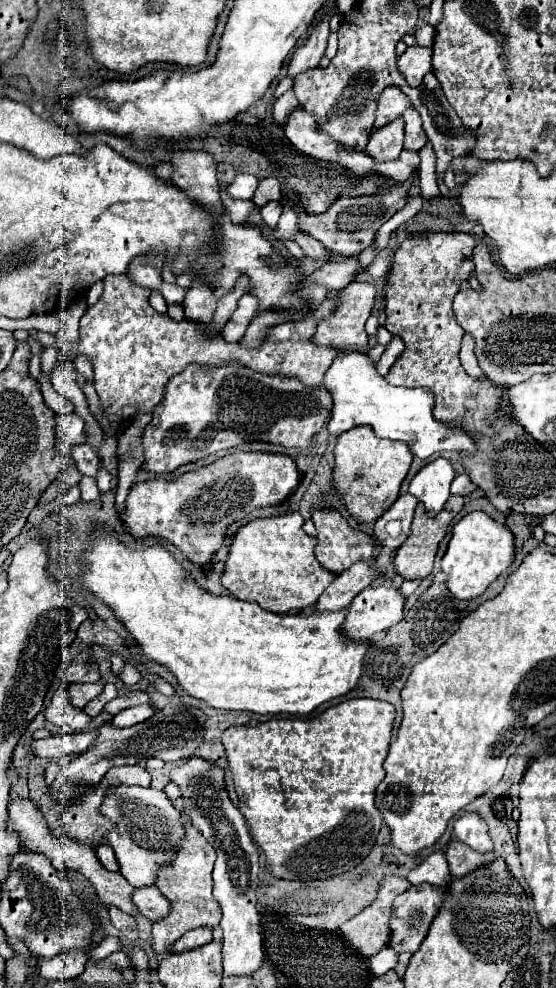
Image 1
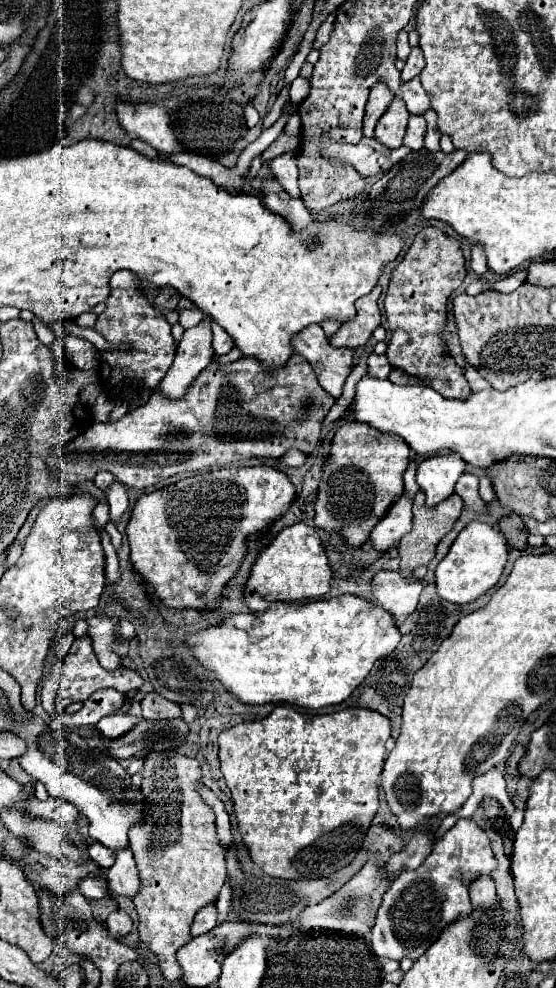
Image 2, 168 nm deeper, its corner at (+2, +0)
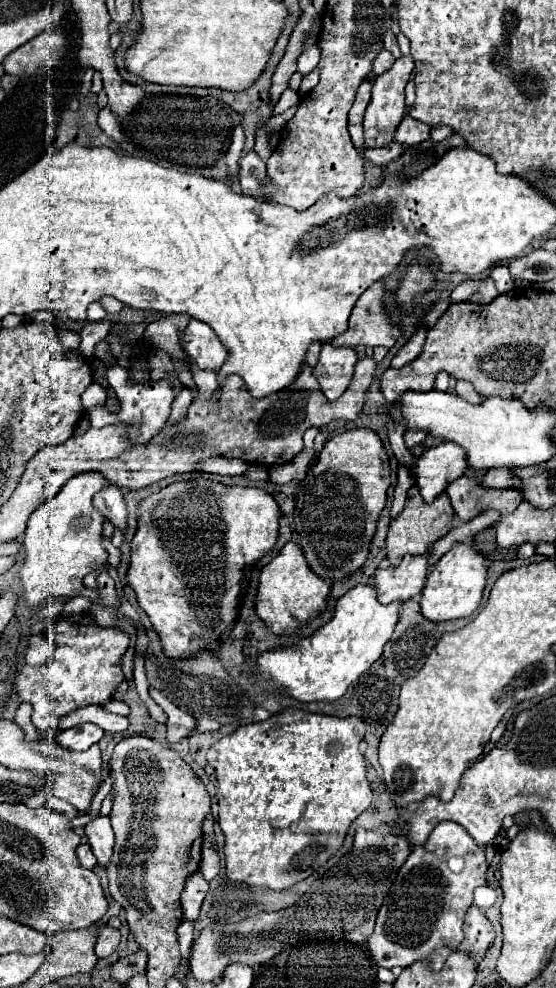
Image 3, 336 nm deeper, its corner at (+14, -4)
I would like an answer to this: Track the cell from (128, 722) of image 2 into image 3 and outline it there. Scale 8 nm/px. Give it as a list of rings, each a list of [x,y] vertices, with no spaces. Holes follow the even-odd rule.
[[[79,724],[79,726],[73,726],[69,730],[63,730],[55,740],[53,744],[55,746],[61,746],[63,750],[73,750],[73,752],[81,752],[81,750],[87,750],[91,744],[99,742],[103,738],[103,730],[97,726],[97,724]]]

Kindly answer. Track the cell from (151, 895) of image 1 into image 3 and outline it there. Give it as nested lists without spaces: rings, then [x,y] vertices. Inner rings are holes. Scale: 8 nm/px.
[[[97,816],[91,822],[85,824],[85,836],[89,838],[89,844],[93,848],[93,854],[97,856],[97,862],[101,868],[107,866],[111,854],[113,854],[113,830],[107,816]]]

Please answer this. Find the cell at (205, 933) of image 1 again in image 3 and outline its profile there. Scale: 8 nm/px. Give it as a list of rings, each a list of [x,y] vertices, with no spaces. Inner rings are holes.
[[[201,872],[189,876],[189,882],[185,884],[185,890],[183,890],[183,894],[181,894],[181,904],[183,904],[185,918],[197,920],[199,908],[201,908],[201,902],[203,902],[203,898],[205,898],[207,890],[209,890],[209,884],[207,884],[207,880],[203,878]]]

